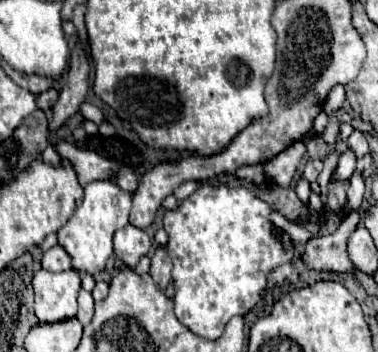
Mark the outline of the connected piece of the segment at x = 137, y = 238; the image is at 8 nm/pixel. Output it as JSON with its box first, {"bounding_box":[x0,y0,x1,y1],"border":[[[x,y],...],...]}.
{"bounding_box":[115,224,151,268],"border":[[[127,224],[115,234],[115,254],[129,268],[135,268],[135,264],[141,260],[141,256],[149,252],[149,248],[151,248],[151,240],[147,232],[135,228],[133,224]]]}

